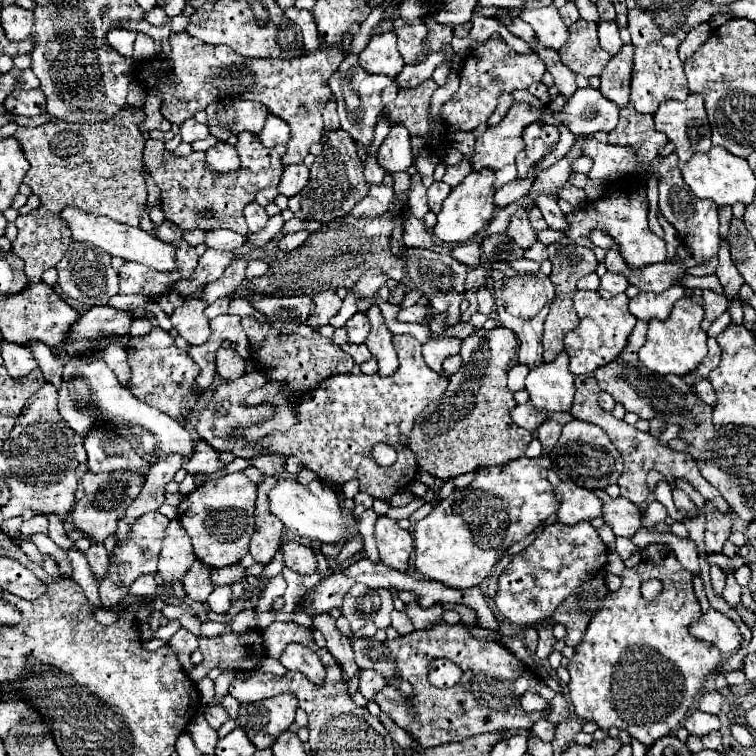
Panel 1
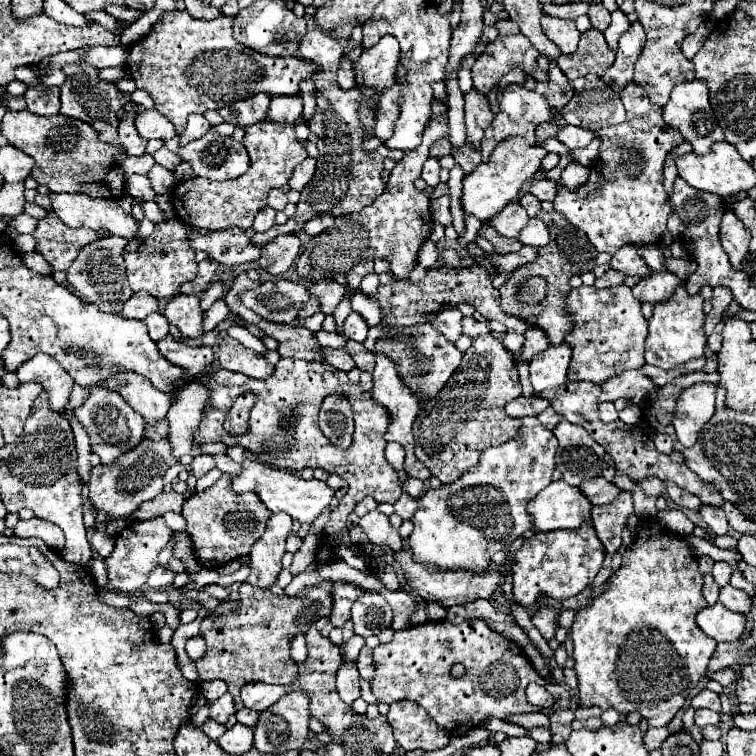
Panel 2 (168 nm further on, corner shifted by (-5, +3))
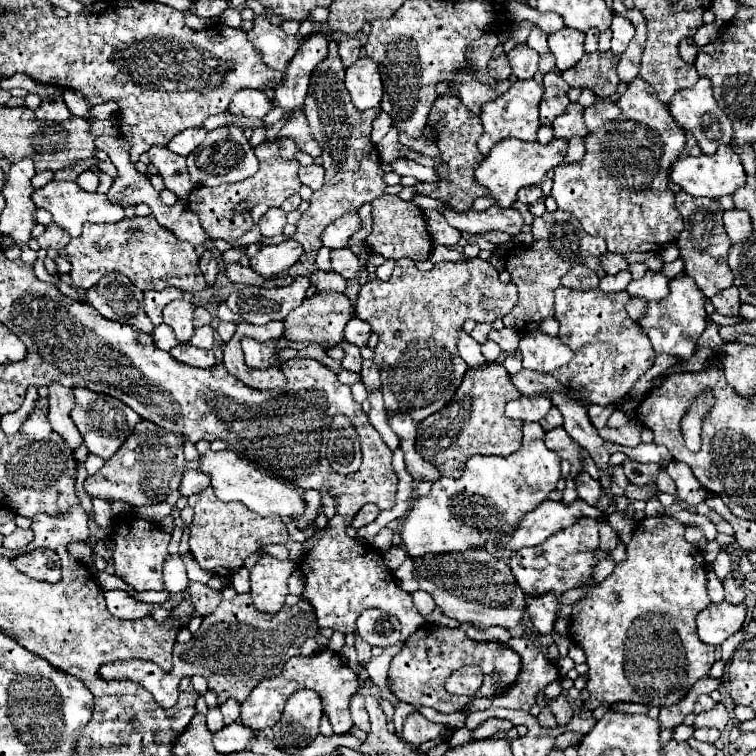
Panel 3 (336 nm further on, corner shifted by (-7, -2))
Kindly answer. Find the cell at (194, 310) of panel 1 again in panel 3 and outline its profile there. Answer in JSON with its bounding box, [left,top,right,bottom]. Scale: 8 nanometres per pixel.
[164,299,196,343]

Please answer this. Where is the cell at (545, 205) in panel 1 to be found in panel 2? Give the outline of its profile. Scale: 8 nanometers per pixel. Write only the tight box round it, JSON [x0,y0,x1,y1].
[528,180,556,200]

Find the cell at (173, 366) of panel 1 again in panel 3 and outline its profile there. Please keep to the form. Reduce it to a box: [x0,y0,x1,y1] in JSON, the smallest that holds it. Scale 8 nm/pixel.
[170,345,216,367]

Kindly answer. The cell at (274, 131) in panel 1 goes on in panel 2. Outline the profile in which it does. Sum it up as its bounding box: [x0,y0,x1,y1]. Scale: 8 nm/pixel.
[268,96,302,122]

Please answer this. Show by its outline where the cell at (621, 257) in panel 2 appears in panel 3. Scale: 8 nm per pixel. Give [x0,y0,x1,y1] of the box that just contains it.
[600,253,628,275]

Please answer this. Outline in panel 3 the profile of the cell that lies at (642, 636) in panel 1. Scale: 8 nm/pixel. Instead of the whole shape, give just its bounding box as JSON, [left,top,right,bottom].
[570,515,714,711]

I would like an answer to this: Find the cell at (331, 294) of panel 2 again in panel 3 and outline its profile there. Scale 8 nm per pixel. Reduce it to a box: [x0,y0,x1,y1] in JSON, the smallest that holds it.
[310,271,346,293]

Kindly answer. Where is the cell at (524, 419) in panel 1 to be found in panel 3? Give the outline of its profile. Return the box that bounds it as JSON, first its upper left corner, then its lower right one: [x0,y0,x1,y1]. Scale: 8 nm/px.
[506,395,552,421]

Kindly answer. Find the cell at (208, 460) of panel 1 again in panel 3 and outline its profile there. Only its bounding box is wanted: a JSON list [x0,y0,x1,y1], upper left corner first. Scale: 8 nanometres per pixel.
[180,469,210,495]

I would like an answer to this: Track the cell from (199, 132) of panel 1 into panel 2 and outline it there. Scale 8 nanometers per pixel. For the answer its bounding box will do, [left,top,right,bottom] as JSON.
[180,114,210,146]

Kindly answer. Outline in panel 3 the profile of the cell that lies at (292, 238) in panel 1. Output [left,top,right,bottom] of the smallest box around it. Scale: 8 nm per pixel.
[250,239,304,279]

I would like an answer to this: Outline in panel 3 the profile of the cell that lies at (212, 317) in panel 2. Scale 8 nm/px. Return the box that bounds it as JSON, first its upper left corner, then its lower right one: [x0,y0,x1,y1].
[188,325,214,349]

